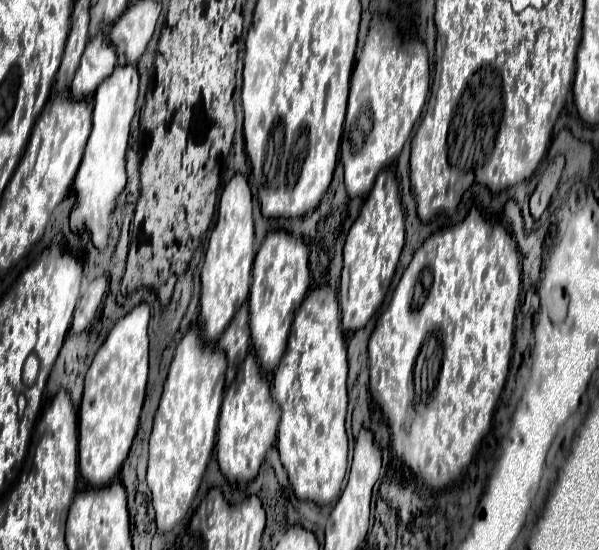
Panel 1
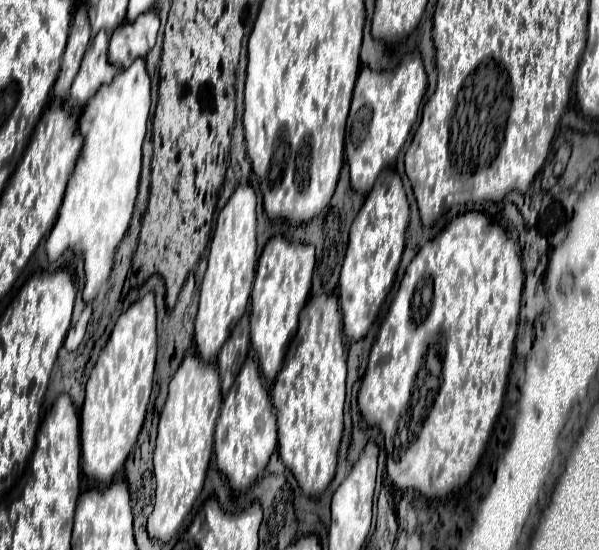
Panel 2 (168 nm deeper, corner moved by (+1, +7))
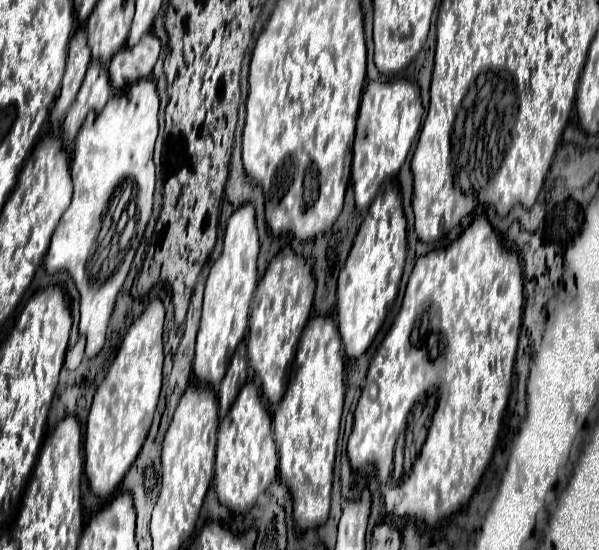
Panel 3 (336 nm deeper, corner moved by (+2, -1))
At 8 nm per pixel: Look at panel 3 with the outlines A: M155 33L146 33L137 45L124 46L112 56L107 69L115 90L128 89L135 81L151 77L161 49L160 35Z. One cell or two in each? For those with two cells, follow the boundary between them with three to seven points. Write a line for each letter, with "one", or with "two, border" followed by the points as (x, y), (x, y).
A: one

